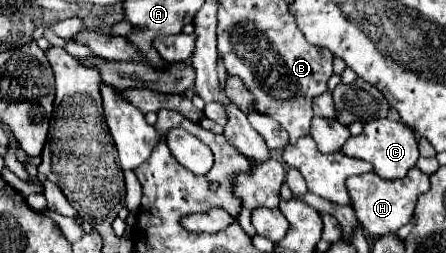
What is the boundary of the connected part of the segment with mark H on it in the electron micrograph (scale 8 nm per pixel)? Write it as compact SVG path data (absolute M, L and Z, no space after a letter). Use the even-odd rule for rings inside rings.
M416 166L408 172L408 176L400 180L382 180L374 172L360 174L360 176L350 176L346 180L348 196L352 200L352 208L356 212L356 218L360 224L372 234L372 236L386 236L390 232L398 232L404 224L408 224L410 216L414 214L414 206L420 194L428 192L430 180L424 172L420 172Z

